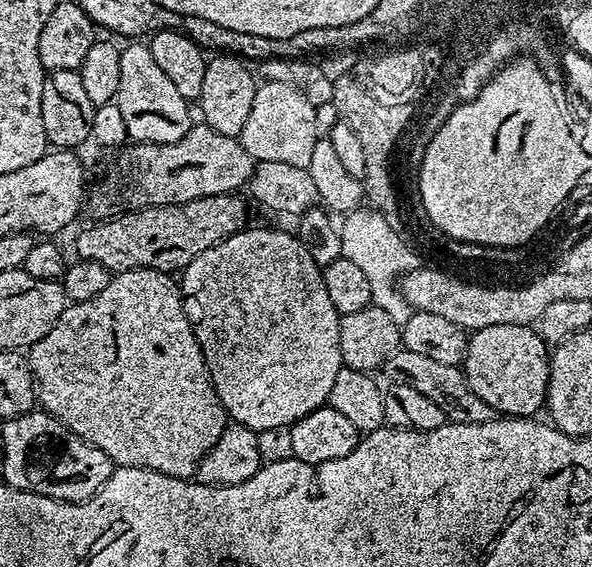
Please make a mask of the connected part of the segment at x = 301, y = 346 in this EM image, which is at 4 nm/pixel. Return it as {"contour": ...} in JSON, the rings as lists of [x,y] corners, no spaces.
{"contour":[[[248,226],[243,231],[225,238],[217,246],[205,250],[205,254],[195,256],[187,268],[181,272],[181,292],[188,301],[195,300],[197,307],[203,311],[203,317],[194,325],[195,337],[203,351],[207,369],[211,375],[213,386],[217,390],[217,398],[225,406],[228,417],[236,424],[243,424],[246,428],[269,430],[273,426],[290,426],[295,421],[305,418],[313,410],[324,407],[329,398],[329,390],[333,390],[333,378],[337,378],[339,369],[344,367],[343,355],[339,349],[339,312],[329,300],[329,290],[325,288],[323,273],[320,265],[309,254],[298,235],[287,232],[274,232],[271,228],[254,228]]]}

